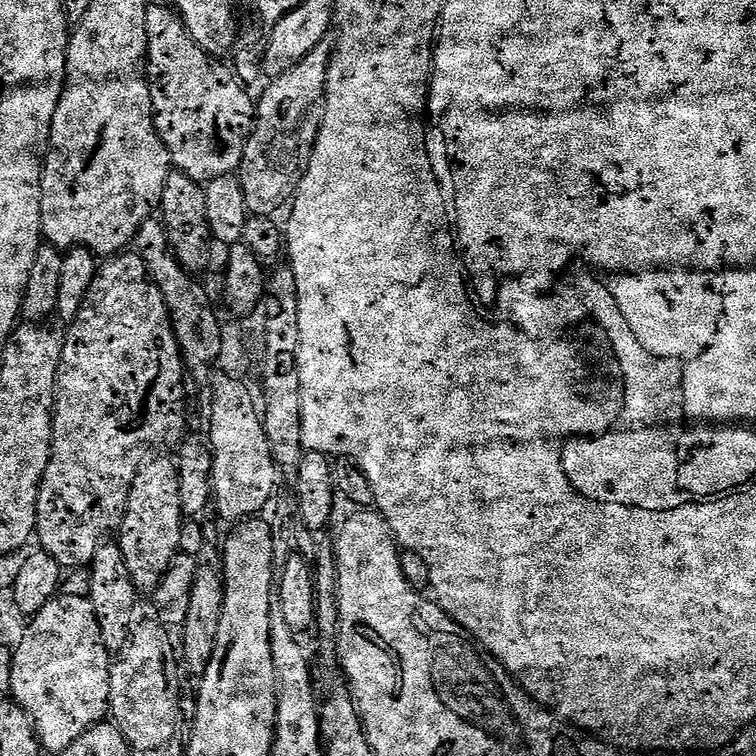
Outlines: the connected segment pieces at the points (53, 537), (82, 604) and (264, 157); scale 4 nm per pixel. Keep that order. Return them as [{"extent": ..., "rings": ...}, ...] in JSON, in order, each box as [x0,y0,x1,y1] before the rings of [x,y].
[{"extent":[35,250,186,569],"rings":[[[128,250],[123,254],[117,254],[105,259],[97,267],[96,277],[90,286],[90,290],[84,296],[84,301],[76,309],[75,316],[71,317],[69,328],[66,328],[64,349],[60,365],[56,371],[56,406],[52,413],[52,453],[50,462],[44,471],[44,477],[40,483],[38,494],[38,506],[36,507],[35,535],[41,542],[43,551],[50,554],[60,563],[61,569],[80,568],[91,565],[94,554],[101,544],[109,539],[108,536],[117,531],[124,520],[124,511],[130,498],[130,490],[134,478],[140,472],[146,457],[149,455],[148,444],[173,444],[179,445],[185,439],[184,433],[184,372],[186,365],[180,348],[176,345],[176,336],[172,333],[172,322],[168,315],[168,308],[164,304],[162,294],[157,290],[152,277],[148,275],[148,268],[135,251]]]},{"extent":[10,594,113,754],"rings":[[[58,594],[37,616],[31,617],[24,637],[14,648],[13,682],[10,696],[20,709],[32,719],[32,727],[36,730],[36,738],[45,753],[59,754],[66,750],[86,730],[101,723],[109,715],[110,678],[113,661],[104,645],[105,636],[100,629],[98,618],[94,614],[94,606],[87,595],[64,596]]]},{"extent":[238,43,329,217],"rings":[[[320,43],[300,64],[284,76],[273,79],[260,100],[258,96],[255,101],[252,137],[238,169],[246,206],[253,217],[271,217],[279,204],[287,205],[296,194],[324,117],[324,87],[329,59],[329,45]]]}]

